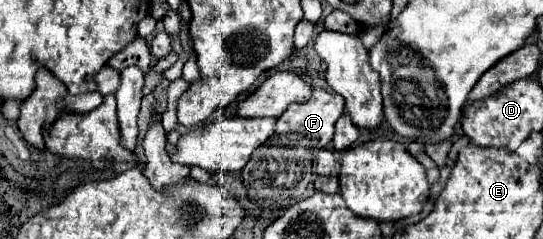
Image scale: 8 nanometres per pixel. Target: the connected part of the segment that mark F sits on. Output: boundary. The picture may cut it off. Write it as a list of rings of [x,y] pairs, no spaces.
[[[314,89],[308,103],[294,103],[278,117],[276,129],[288,129],[296,145],[322,149],[332,141],[334,123],[344,113],[344,99],[338,93]]]

